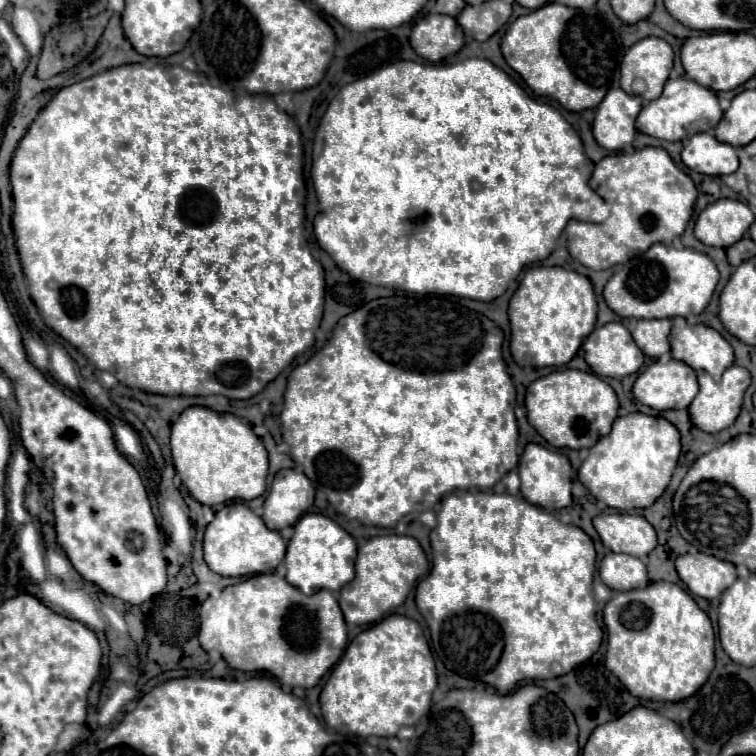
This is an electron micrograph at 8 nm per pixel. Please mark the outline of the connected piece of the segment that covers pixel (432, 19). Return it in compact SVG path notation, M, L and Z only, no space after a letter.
M426 14L412 28L410 44L418 56L430 62L440 62L464 46L464 32L452 16Z

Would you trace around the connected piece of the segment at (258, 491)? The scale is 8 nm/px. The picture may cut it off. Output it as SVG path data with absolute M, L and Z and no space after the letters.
M204 406L186 408L180 418L172 424L170 449L174 458L176 474L182 484L190 490L192 498L206 506L216 506L226 500L254 500L266 492L266 476L268 476L268 452L264 442L252 432L252 426L242 418L226 412L214 412Z

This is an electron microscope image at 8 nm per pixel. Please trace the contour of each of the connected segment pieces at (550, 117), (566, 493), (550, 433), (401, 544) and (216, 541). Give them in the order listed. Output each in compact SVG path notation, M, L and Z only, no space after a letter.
M468 58L456 64L443 63L441 66L440 63L421 64L400 60L346 84L332 98L326 114L320 120L314 136L312 156L312 182L320 208L320 214L314 218L314 234L318 244L352 278L376 286L388 286L414 294L448 294L492 302L506 292L510 280L518 278L524 266L550 256L568 220L582 218L584 222L602 222L606 218L604 200L588 186L592 170L584 154L582 140L572 124L568 124L554 106L536 102L506 72L502 72L490 60L482 58Z
M528 444L520 456L518 472L520 472L520 480L522 480L520 492L524 498L528 498L530 504L546 508L546 510L560 510L560 508L566 508L572 504L572 494L570 494L572 466L570 466L570 460L564 454L560 454L558 450L544 448L540 444Z
M556 370L548 376L542 376L534 380L526 388L526 410L528 410L528 422L536 428L536 432L552 446L556 448L592 448L602 436L606 436L612 430L612 422L618 416L618 398L614 390L596 374L582 372L582 370Z
M376 536L358 548L356 558L356 578L340 590L340 608L346 622L364 626L380 622L386 612L404 604L408 592L414 584L428 574L428 558L416 538L410 536Z
M226 504L208 524L204 534L204 560L220 576L254 576L272 572L286 552L286 542L280 532L266 528L262 518L246 504Z

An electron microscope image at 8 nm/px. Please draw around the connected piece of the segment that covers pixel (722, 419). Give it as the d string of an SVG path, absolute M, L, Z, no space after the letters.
M730 366L718 380L712 378L708 372L698 372L698 384L700 384L700 392L692 400L688 412L690 412L692 422L700 430L714 434L714 432L728 428L736 420L736 416L740 414L744 392L750 386L750 372L746 368L740 368L740 366Z

